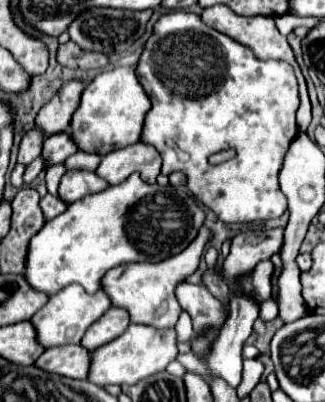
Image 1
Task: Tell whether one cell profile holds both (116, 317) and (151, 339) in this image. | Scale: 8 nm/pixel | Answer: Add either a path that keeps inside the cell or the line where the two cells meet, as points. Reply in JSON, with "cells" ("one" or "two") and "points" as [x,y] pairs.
{"cells":"two","points":[[93,352],[97,348],[112,342],[121,334],[124,334],[129,324],[132,323]]}

